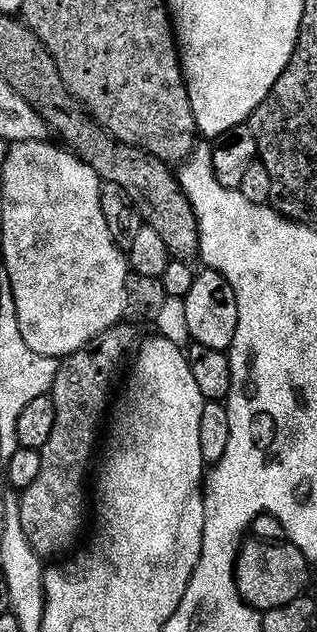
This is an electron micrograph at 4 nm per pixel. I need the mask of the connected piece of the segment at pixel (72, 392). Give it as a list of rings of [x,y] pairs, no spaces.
[[[126,323],[113,325],[96,339],[92,339],[80,351],[65,358],[58,366],[58,374],[54,380],[52,396],[56,403],[56,427],[52,427],[52,439],[41,449],[42,462],[40,475],[32,482],[32,487],[21,490],[22,501],[17,502],[20,515],[20,527],[24,527],[24,535],[28,543],[43,559],[54,557],[74,545],[78,532],[82,529],[82,520],[88,517],[88,485],[86,476],[90,473],[90,456],[94,453],[94,444],[98,441],[98,428],[102,425],[102,416],[106,413],[106,404],[110,401],[110,384],[118,377],[118,372],[127,364],[128,358],[135,352],[136,340],[131,326]]]

